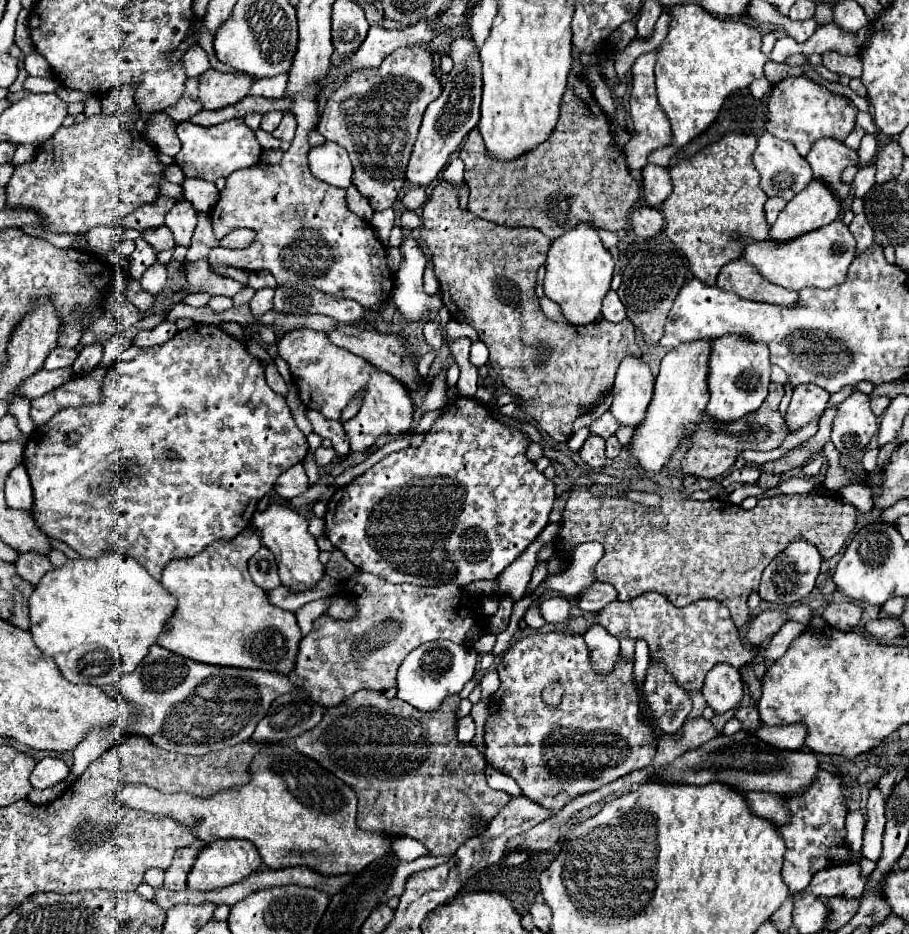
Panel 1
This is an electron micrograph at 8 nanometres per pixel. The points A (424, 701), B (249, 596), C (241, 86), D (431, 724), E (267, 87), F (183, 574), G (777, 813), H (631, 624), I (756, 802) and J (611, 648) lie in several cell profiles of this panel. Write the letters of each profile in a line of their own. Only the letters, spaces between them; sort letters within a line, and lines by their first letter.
A
B F
C
D
E
G I
H
J

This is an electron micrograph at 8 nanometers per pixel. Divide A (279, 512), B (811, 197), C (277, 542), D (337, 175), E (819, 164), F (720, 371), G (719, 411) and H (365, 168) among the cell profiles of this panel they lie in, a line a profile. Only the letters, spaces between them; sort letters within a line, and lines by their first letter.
A C
B
D
E
F G
H

